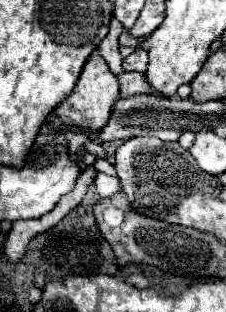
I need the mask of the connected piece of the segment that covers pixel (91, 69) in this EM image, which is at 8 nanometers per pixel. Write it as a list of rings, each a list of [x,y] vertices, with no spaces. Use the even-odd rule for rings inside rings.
[[[92,54],[88,58],[88,62],[84,64],[84,70],[76,82],[74,92],[62,104],[58,104],[54,112],[68,126],[76,126],[86,132],[100,132],[106,126],[106,120],[110,120],[110,112],[114,110],[114,104],[118,102],[118,98],[120,98],[118,78],[110,72],[110,68],[102,56]]]

